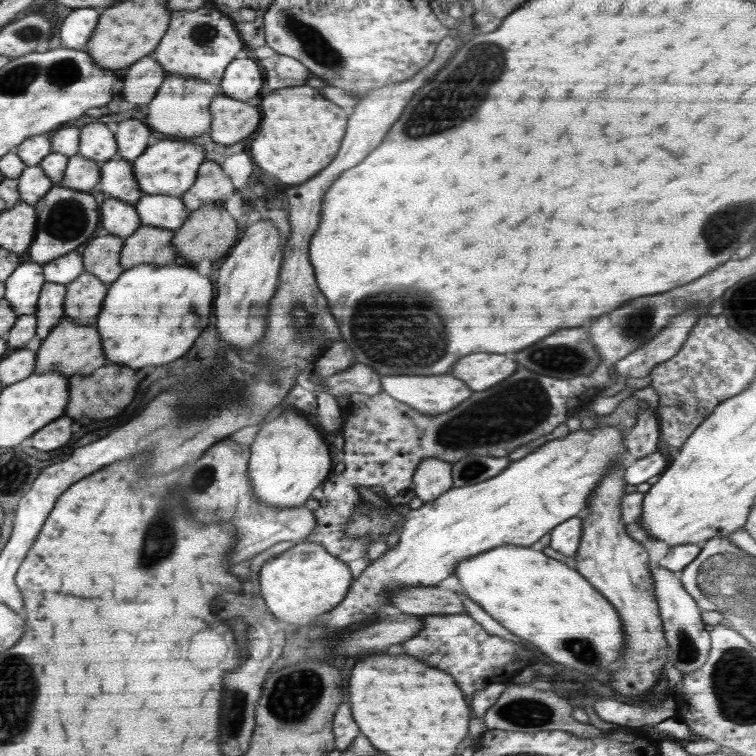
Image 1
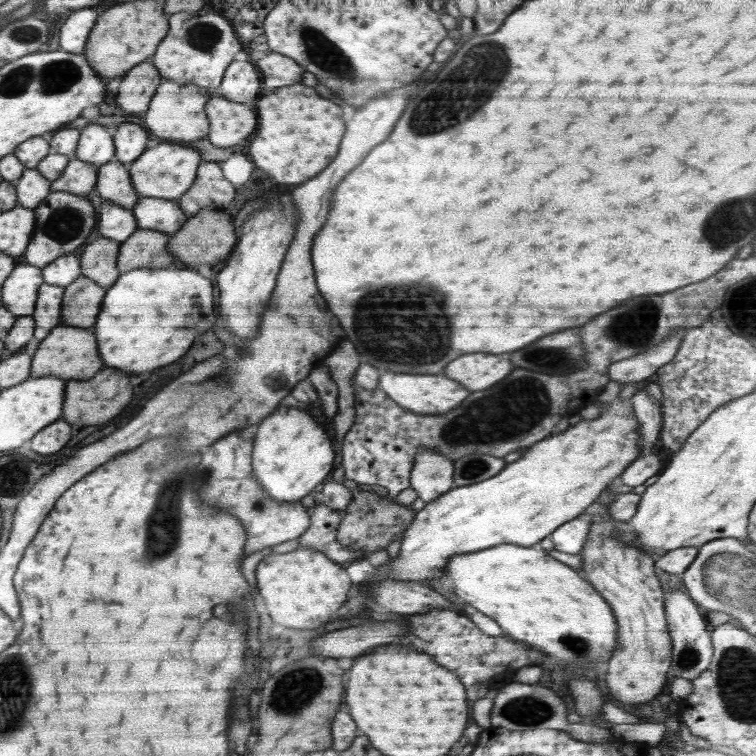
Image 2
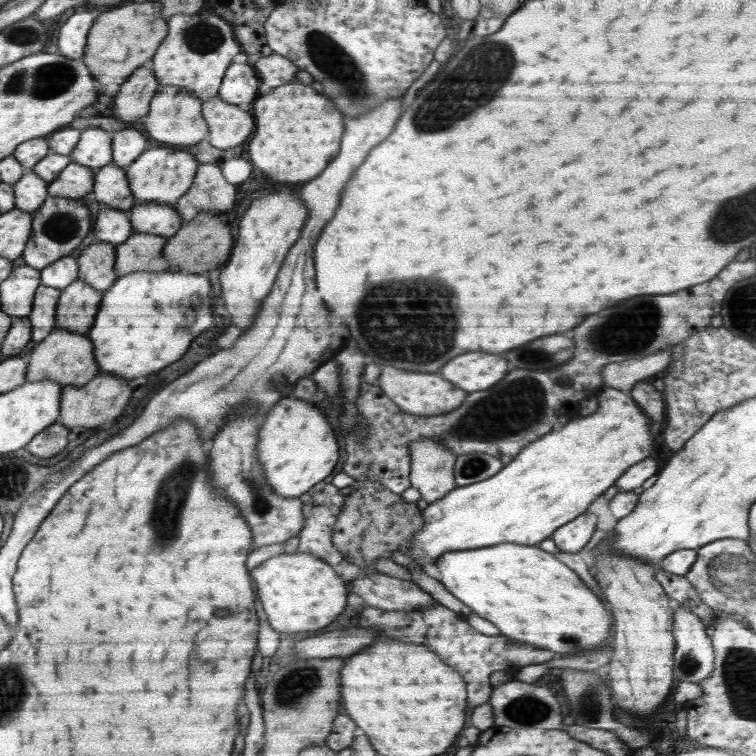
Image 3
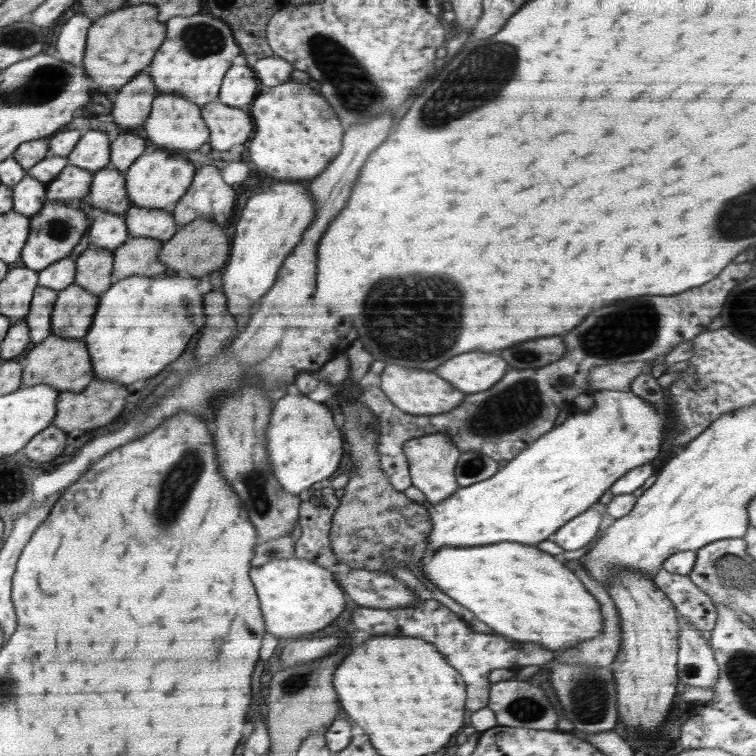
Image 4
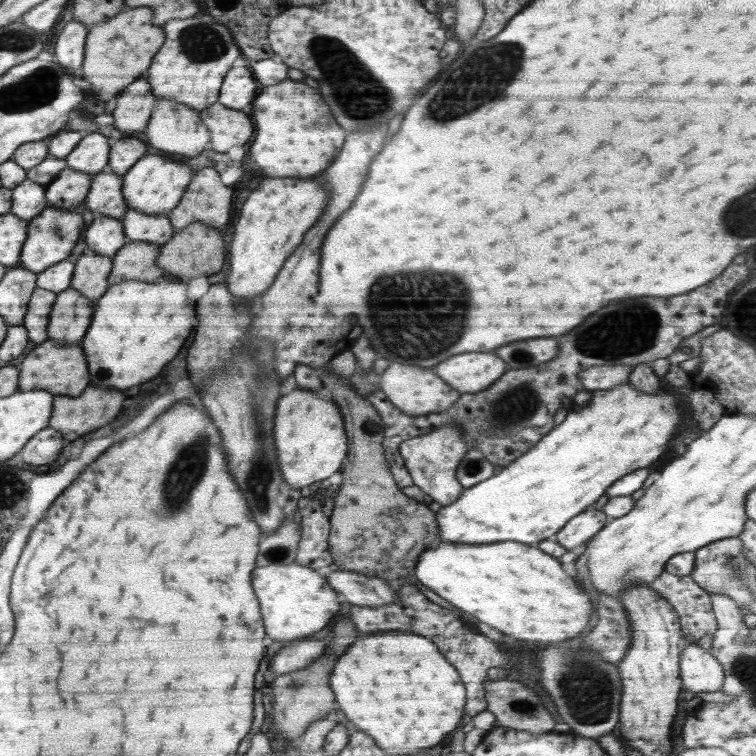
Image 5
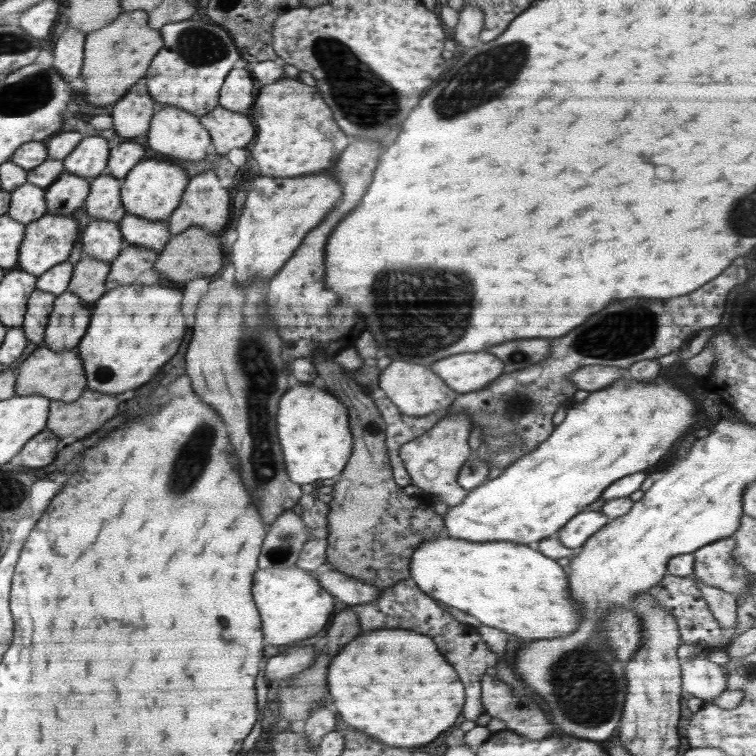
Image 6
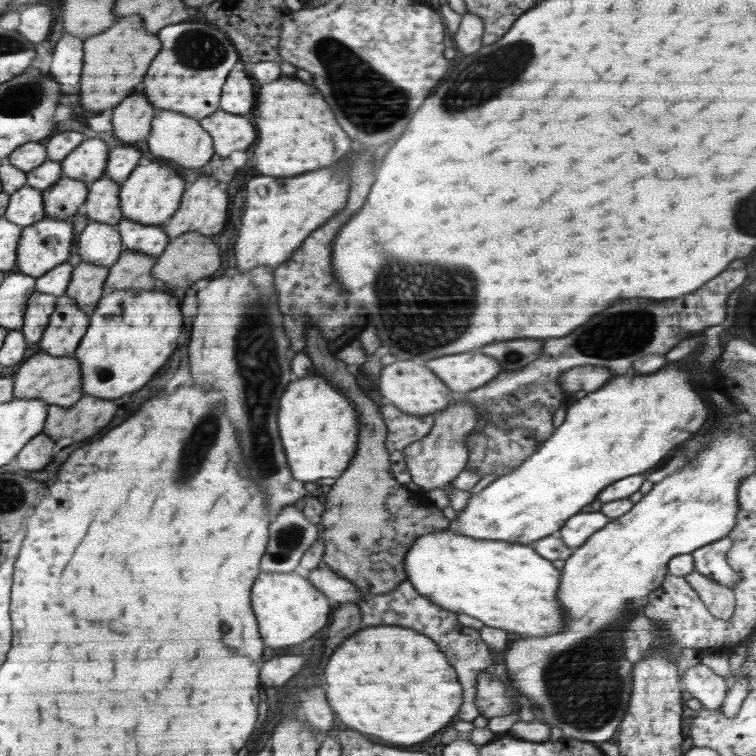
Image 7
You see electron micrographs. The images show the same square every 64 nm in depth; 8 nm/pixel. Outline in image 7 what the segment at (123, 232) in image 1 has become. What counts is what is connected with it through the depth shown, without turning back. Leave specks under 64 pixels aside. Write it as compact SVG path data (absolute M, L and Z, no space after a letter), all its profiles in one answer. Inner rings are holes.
M88 222L76 243L81 260L96 266L112 266L124 251L117 227L102 222Z

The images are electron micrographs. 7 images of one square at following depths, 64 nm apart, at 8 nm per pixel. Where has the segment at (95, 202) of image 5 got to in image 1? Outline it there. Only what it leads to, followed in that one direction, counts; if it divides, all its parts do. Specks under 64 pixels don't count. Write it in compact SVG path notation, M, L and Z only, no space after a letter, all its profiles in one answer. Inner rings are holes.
M112 158L101 164L100 169L98 192L134 205L144 196L134 178L132 161Z

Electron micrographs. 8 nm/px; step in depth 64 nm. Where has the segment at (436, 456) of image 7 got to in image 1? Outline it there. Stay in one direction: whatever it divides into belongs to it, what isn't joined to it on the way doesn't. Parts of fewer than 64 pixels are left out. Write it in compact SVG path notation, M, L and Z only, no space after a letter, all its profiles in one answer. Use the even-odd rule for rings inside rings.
M424 457L414 471L411 489L427 503L453 486L452 464L434 457Z

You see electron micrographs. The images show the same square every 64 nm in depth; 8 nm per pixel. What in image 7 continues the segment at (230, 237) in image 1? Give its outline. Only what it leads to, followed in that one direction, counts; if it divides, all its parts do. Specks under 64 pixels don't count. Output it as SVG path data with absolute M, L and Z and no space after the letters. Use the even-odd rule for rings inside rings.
M185 232L168 243L164 252L157 257L157 263L151 268L151 276L159 286L178 296L190 291L190 286L201 278L209 277L222 266L220 249L216 241L201 232Z

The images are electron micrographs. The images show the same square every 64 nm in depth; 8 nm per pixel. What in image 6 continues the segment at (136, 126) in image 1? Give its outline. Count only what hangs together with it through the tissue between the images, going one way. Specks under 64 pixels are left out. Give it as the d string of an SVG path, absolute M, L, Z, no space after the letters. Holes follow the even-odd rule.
M120 139L109 151L109 159L103 174L122 180L144 158L144 148L132 139Z

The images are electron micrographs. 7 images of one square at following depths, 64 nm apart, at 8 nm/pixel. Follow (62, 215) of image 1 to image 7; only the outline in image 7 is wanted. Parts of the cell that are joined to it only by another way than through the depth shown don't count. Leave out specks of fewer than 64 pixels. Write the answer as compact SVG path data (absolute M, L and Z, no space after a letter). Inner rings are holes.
M46 218L23 227L17 246L17 261L14 272L38 278L59 264L66 263L70 256L70 246L74 243L74 225L71 220Z

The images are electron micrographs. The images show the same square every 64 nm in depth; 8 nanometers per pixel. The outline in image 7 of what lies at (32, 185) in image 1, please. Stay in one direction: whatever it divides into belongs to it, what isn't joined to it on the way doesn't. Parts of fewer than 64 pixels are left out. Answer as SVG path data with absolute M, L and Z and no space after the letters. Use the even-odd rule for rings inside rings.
M25 185L10 195L4 216L18 226L27 227L45 217L42 191Z

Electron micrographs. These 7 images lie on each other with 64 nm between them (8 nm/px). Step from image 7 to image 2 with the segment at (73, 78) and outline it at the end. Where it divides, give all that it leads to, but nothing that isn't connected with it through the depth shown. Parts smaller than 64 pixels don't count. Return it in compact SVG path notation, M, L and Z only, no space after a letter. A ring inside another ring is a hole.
M86 7L74 10L72 16L69 16L68 20L64 22L64 26L60 28L58 40L60 40L62 51L83 54L91 36L92 28L94 28L100 13L100 7Z

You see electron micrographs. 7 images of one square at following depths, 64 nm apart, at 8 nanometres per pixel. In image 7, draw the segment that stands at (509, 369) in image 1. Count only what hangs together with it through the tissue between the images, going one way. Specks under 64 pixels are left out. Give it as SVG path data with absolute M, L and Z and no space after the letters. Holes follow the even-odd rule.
M470 352L428 360L426 368L430 368L450 390L456 392L474 390L490 382L500 372L498 362L494 358Z

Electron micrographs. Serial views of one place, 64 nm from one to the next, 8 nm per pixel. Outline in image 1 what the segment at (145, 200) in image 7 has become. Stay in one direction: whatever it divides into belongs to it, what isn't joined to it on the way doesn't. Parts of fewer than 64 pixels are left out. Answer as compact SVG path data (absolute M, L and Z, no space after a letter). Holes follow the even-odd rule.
M172 138L160 140L133 160L133 175L146 195L162 194L164 196L181 196L194 184L200 165L206 160L204 148L184 140L176 142Z

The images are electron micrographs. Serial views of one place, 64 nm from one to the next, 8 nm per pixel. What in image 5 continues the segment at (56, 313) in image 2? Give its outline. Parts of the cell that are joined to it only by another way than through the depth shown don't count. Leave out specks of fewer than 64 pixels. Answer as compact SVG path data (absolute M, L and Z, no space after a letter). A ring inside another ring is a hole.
M37 287L28 303L28 312L25 314L23 325L27 330L30 342L38 345L47 339L49 314L52 312L56 293Z

